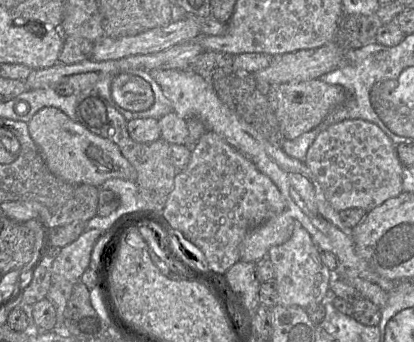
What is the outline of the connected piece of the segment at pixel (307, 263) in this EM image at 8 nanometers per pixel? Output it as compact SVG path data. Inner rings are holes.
M296 222L291 237L283 244L272 247L267 256L274 266L279 305L297 305L302 308L311 304L326 305L331 296L329 285L333 273L323 263L320 249L300 223Z

